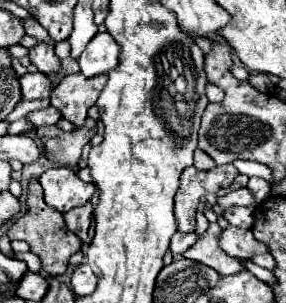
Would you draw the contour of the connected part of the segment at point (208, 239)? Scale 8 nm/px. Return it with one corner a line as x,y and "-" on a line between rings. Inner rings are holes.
209,222
209,228
197,238
197,242
183,252
183,258
201,262
213,270
217,270
221,276
237,274
239,270
245,270
237,258
231,258
219,250
219,226
217,222

